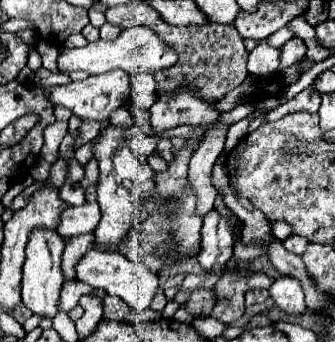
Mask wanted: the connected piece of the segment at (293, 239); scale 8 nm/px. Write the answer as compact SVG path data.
M291 235L287 241L283 241L283 245L287 247L287 251L291 251L291 253L295 253L295 255L303 255L303 251L307 249L307 239L303 239L303 237L299 237L299 235Z

